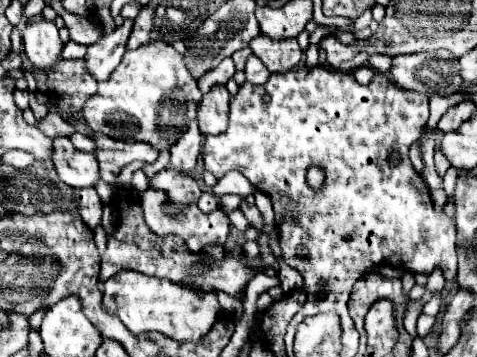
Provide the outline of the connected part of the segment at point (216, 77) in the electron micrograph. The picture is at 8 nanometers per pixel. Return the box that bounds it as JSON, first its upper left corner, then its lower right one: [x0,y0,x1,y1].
[198,59,236,93]

